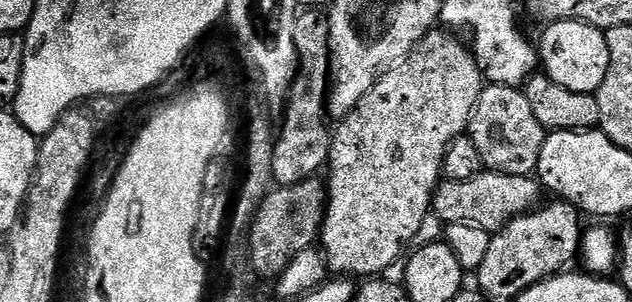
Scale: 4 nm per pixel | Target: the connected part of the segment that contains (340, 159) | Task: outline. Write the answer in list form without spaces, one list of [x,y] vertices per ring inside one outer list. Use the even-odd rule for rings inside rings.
[[[431,31],[424,35],[424,39],[420,44],[412,50],[406,59],[394,66],[385,73],[379,81],[374,84],[372,91],[368,91],[368,95],[364,95],[364,99],[360,99],[360,103],[350,114],[341,118],[337,122],[336,128],[333,130],[330,139],[330,160],[328,162],[328,196],[324,206],[324,218],[322,221],[322,231],[320,234],[320,245],[324,250],[324,258],[327,262],[327,268],[331,274],[347,277],[350,279],[370,279],[381,276],[391,266],[398,257],[405,254],[404,250],[408,243],[425,228],[424,217],[431,212],[434,204],[434,192],[443,180],[442,176],[442,160],[451,145],[457,137],[463,136],[470,128],[470,120],[474,114],[476,103],[480,99],[484,88],[484,78],[480,70],[478,70],[478,62],[475,61],[473,52],[469,48],[466,49],[457,41],[455,34],[450,31]]]

